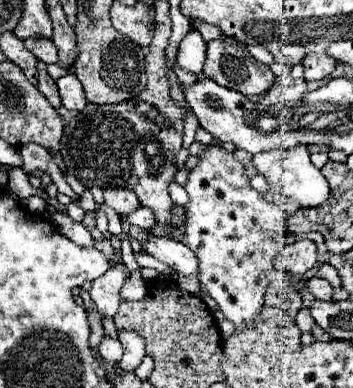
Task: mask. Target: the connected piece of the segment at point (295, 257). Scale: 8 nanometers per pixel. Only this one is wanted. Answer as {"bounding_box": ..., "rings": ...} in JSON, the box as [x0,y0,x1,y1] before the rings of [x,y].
{"bounding_box":[273,239,317,275],"rings":[[[299,239],[291,245],[285,245],[273,259],[273,267],[281,273],[303,275],[317,263],[317,245],[309,239]]]}

